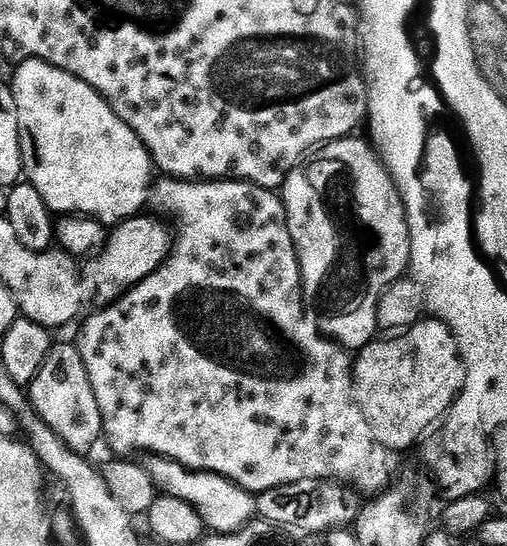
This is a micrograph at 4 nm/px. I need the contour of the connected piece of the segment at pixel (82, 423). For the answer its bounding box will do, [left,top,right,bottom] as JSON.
[27,343,103,454]

